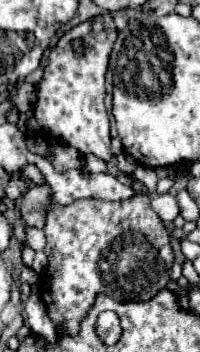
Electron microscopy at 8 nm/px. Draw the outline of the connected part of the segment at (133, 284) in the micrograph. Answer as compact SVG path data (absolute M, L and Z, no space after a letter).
M144 192L118 202L98 198L76 200L68 206L52 202L50 212L46 216L44 232L44 252L48 256L48 268L44 270L38 282L40 298L48 308L50 320L58 328L66 328L70 336L76 336L80 332L80 322L92 308L92 300L96 300L98 294L106 294L118 302L148 302L170 282L170 268L174 262L170 232L160 220L160 216L152 210L150 198Z

